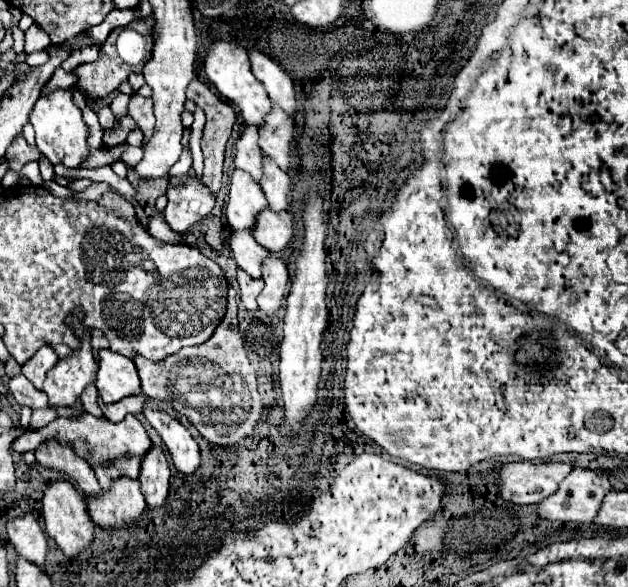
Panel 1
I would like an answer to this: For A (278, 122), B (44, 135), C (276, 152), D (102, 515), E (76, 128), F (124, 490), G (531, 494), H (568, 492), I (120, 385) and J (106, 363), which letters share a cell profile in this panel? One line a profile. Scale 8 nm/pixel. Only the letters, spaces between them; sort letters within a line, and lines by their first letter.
A C
B E
D F
G
H
I J

